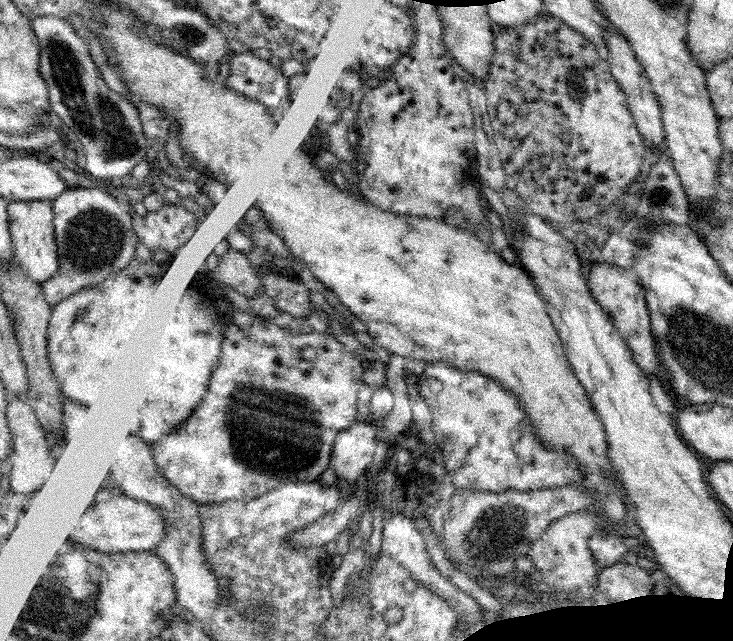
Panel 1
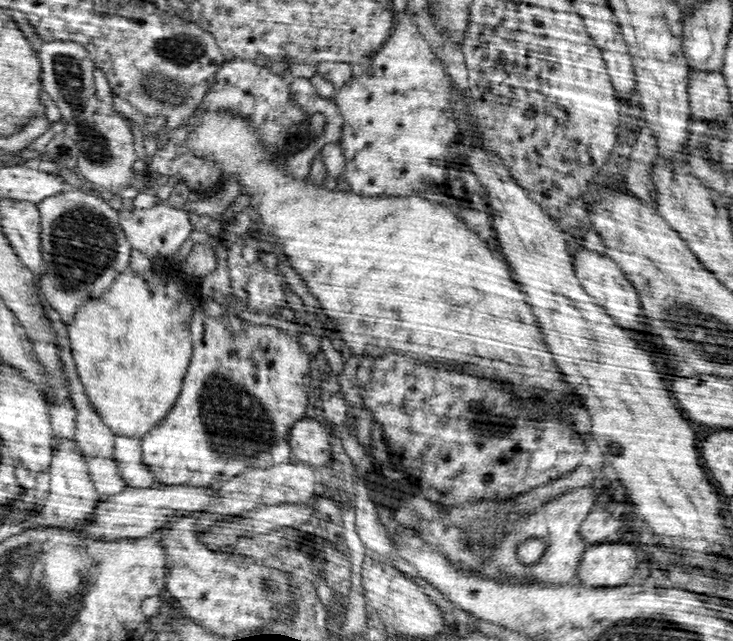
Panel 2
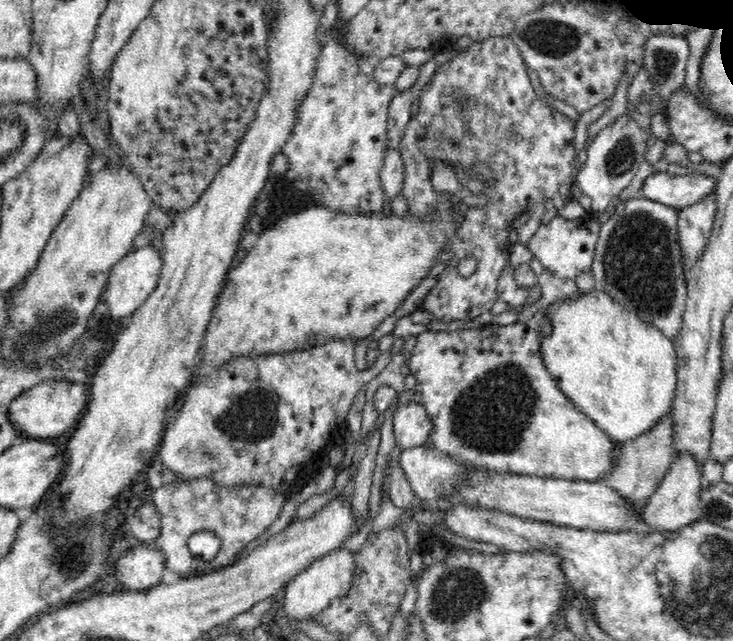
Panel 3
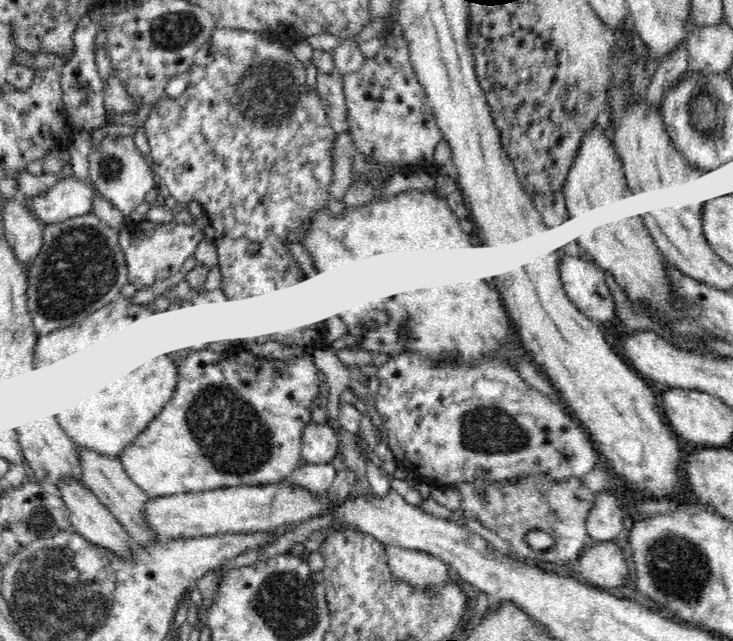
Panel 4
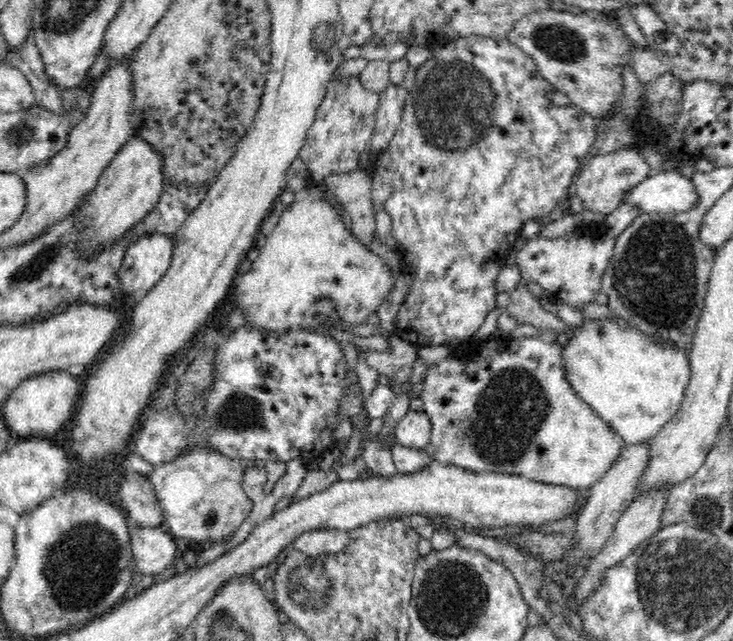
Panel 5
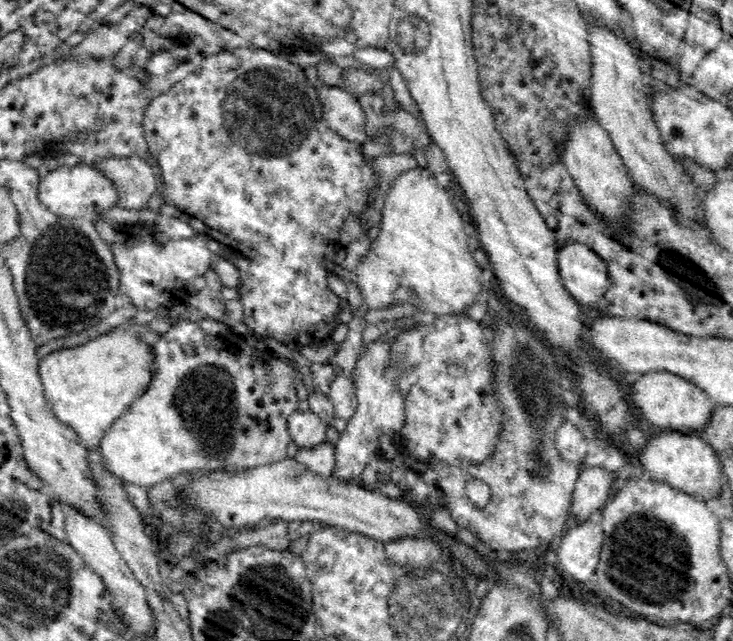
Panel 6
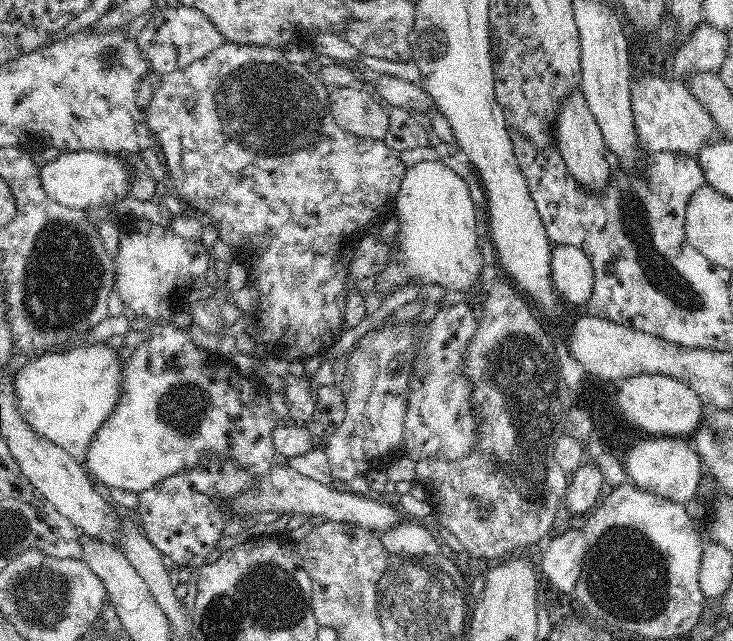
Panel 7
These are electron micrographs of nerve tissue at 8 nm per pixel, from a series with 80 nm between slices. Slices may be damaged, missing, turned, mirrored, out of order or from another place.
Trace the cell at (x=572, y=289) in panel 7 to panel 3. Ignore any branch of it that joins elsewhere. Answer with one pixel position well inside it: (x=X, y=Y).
(x=131, y=279)

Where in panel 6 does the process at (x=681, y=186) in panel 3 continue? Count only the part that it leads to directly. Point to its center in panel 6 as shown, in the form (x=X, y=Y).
(x=82, y=191)

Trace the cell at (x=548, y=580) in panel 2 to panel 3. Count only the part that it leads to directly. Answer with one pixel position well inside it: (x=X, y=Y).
(x=237, y=515)

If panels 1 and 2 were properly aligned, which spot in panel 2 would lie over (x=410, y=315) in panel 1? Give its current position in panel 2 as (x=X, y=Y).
(x=374, y=309)

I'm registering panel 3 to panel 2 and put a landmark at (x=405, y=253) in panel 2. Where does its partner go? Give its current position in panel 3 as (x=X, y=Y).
(x=323, y=264)

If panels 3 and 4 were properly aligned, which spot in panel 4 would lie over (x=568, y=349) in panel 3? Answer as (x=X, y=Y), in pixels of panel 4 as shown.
(x=158, y=375)

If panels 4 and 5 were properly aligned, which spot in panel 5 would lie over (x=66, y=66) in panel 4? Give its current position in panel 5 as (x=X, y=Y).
(x=683, y=82)

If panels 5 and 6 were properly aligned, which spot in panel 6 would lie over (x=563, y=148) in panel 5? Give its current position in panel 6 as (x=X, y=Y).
(x=169, y=146)

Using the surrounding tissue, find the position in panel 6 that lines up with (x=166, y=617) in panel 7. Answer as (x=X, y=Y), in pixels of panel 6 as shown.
(x=159, y=618)

